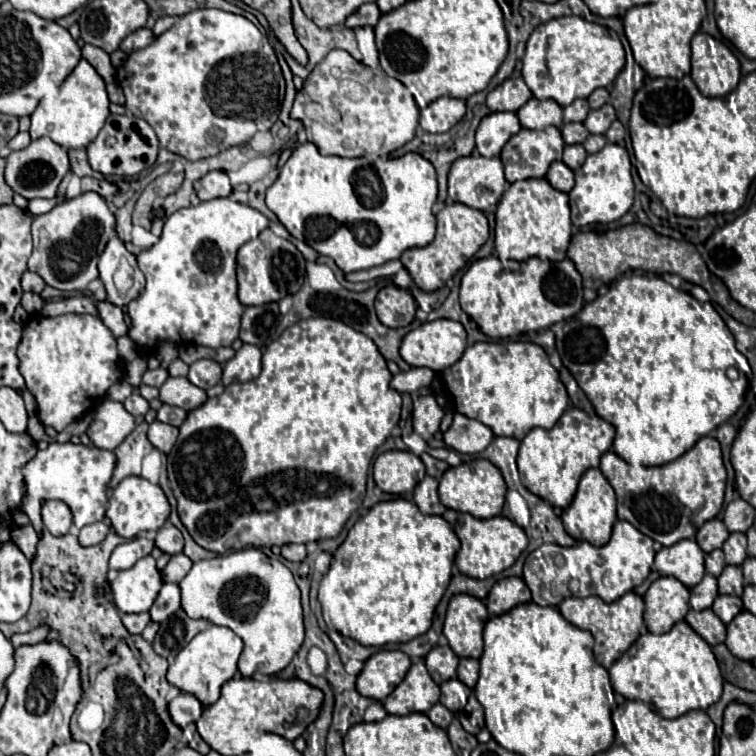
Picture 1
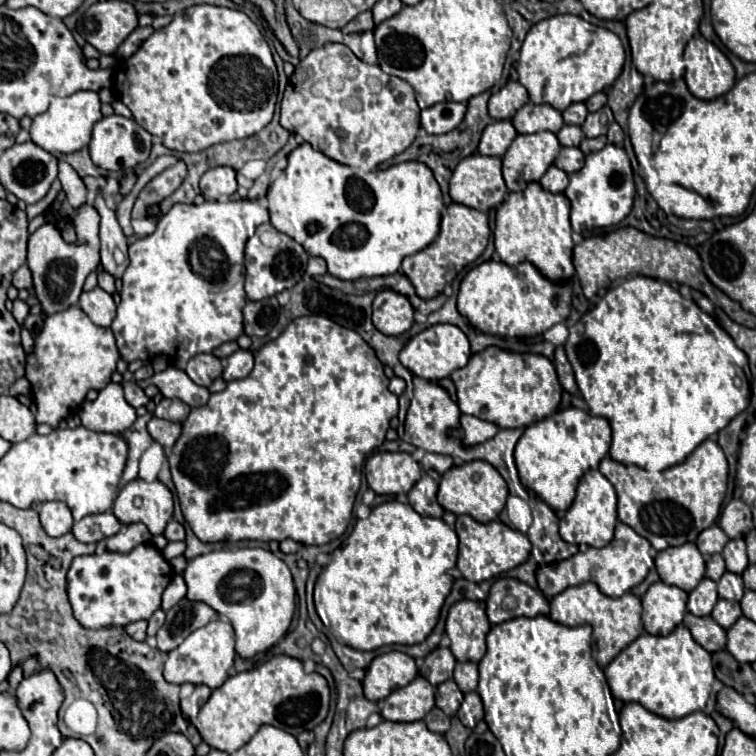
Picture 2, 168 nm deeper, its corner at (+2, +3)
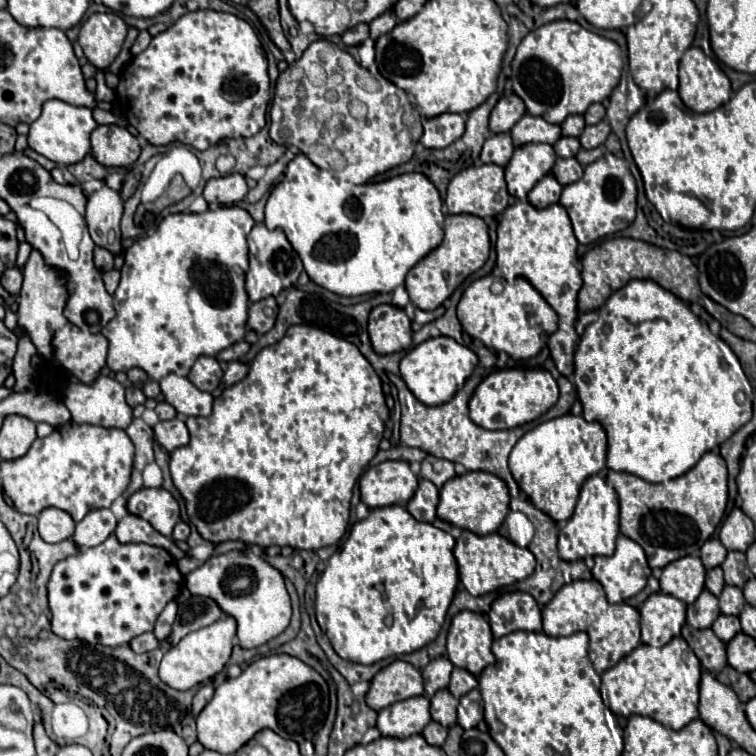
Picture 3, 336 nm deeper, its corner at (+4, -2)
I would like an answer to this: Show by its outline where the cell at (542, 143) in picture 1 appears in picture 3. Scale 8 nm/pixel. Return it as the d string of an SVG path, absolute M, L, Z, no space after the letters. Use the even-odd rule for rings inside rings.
M526 144L516 148L510 164L504 168L508 192L524 200L534 184L550 174L554 162L556 154L550 144Z

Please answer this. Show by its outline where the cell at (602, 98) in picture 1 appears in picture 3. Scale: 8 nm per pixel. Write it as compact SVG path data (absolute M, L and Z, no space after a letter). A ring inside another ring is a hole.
M592 104L592 106L586 110L586 114L584 114L586 124L588 124L588 126L590 126L590 124L598 124L598 122L604 118L604 114L606 114L606 110L604 110L602 104Z

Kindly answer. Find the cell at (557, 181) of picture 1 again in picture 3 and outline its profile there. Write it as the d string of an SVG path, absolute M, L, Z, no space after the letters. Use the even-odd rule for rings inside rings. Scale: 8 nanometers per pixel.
M548 174L528 192L528 202L534 208L546 208L560 200L560 192L562 192L562 186L558 184L558 180L554 180L552 174Z

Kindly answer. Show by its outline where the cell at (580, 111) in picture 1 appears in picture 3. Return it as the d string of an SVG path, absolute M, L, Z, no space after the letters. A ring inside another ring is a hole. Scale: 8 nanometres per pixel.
M574 114L574 116L568 116L564 122L562 122L562 136L574 136L578 138L584 130L584 116L580 114Z

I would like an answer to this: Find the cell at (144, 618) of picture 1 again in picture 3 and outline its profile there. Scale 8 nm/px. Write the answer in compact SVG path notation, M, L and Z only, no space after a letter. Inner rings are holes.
M146 632L142 636L136 636L132 642L130 642L130 648L136 652L136 654L144 654L144 652L150 652L150 650L156 650L160 646L160 642L156 640L156 636L152 632Z

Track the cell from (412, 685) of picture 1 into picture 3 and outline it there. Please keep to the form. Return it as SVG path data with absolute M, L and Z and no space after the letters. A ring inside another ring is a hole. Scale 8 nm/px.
M416 696L380 710L376 726L382 736L408 738L412 734L420 734L428 722L430 702L426 696Z

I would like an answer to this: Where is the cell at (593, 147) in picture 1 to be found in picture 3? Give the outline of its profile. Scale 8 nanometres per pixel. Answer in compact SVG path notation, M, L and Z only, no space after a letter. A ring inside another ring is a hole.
M598 146L598 148L594 148L594 150L580 150L578 152L578 156L576 156L576 160L582 164L582 166L588 166L588 164L592 164L594 160L598 160L600 156L604 156L604 152L606 152L606 148L604 146Z

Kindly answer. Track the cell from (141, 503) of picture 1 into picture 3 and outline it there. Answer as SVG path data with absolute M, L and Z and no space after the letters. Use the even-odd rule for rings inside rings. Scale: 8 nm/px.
M142 488L128 498L128 512L142 516L154 530L172 536L174 524L180 520L180 506L176 498L164 488Z

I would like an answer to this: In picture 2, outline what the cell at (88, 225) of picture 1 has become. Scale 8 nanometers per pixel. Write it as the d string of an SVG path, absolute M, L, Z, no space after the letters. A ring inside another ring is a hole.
M84 203L78 209L74 209L74 207L62 209L62 215L58 215L52 221L46 221L30 235L26 265L32 271L34 293L40 299L40 305L46 315L52 315L52 313L58 313L58 311L64 311L64 309L76 305L78 297L82 293L84 279L92 271L98 269L98 265L100 265L98 225L100 225L98 211L90 203ZM66 221L72 223L76 229L76 243L66 243L62 237L60 225Z

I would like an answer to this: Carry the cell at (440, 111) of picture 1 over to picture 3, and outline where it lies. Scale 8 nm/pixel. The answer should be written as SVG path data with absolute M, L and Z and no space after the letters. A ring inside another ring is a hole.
M442 114L436 118L426 118L420 144L424 148L446 148L458 138L462 138L464 128L466 120L460 114Z

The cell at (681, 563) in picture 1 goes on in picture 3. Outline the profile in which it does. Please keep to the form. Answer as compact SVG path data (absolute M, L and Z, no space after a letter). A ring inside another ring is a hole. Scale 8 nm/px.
M684 556L674 564L668 564L660 576L660 588L664 594L670 594L684 604L692 604L704 590L706 570L700 558Z

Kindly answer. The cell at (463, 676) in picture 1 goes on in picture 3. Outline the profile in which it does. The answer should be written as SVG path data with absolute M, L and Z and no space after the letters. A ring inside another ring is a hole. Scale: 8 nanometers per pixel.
M454 668L454 670L452 670L448 690L450 690L450 694L452 694L454 698L464 696L466 692L474 690L476 686L478 686L478 682L476 682L476 676L474 676L474 674L470 674L470 672L464 670L464 668Z

